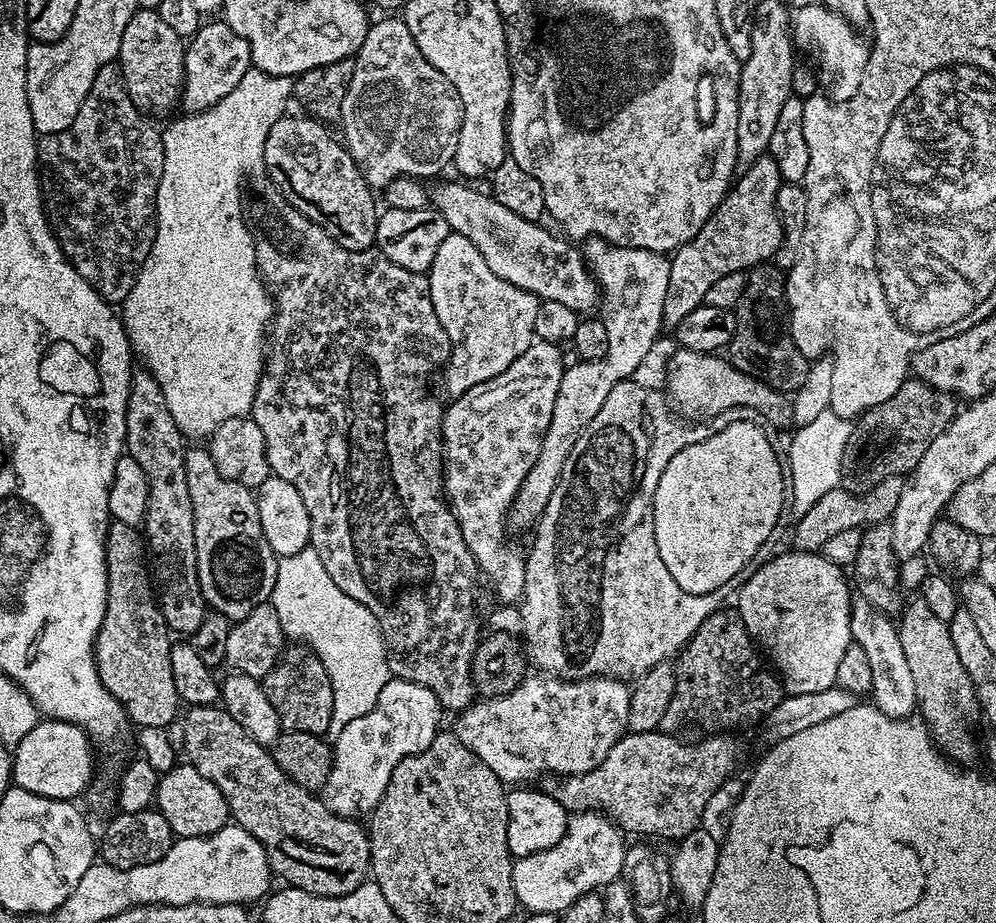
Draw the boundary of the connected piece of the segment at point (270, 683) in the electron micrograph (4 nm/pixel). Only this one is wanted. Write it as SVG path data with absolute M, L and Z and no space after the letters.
M299 642L285 647L280 654L280 661L270 670L270 674L262 677L264 693L274 706L274 710L280 719L280 727L286 732L305 732L315 736L324 736L330 726L330 718L334 714L334 690L330 686L330 674L326 674L326 666L318 658L318 654L313 652L306 644Z

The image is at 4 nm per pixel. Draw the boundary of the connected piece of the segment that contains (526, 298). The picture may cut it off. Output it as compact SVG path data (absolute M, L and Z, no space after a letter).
M449 231L426 275L434 314L438 314L438 322L452 343L452 359L442 372L449 397L460 396L470 386L502 374L537 339L535 319L541 300L506 282L506 278L498 278L470 238Z

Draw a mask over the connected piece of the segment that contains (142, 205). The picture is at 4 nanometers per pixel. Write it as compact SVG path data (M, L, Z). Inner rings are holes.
M113 62L94 74L90 94L70 127L43 137L36 146L40 194L56 241L74 270L113 306L123 305L130 294L156 237L156 195L164 169L164 141L159 131L140 124L140 119L142 113L128 97L120 65Z

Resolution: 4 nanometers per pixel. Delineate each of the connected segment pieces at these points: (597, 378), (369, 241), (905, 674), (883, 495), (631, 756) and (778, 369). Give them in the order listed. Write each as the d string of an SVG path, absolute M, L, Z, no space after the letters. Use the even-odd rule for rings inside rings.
M591 236L583 243L582 254L604 297L606 308L602 319L608 333L608 352L602 359L580 360L565 367L554 402L550 430L546 430L538 459L519 488L509 512L509 521L514 528L530 528L539 521L549 504L550 495L557 488L570 451L585 426L597 416L614 386L636 374L635 371L649 356L660 328L664 326L671 261L663 253L641 248L617 248Z
M285 114L270 126L262 168L268 171L276 187L273 189L306 214L306 218L321 224L330 238L351 252L367 252L376 242L378 207L356 165L357 157L352 156L337 137L336 141L321 121L304 116Z
M856 598L852 601L850 630L852 631L852 642L862 646L862 651L870 662L871 703L892 720L909 719L917 711L918 705L914 678L910 674L909 664L906 663L906 654L902 651L899 627L887 615L876 609L867 598Z
M891 475L890 478L884 478L878 486L866 492L850 492L842 486L827 491L806 514L795 521L793 547L799 552L820 552L826 542L845 530L861 529L889 521L894 510L897 509L901 497L900 492L905 486L906 482L903 477Z
M663 730L646 733L629 731L606 754L604 761L582 776L566 776L555 781L550 795L570 814L601 812L611 818L625 833L641 832L641 837L665 836L679 842L701 827L700 819L712 795L727 782L740 760L740 744L732 734L712 734L699 744L683 744L675 735Z
M761 262L747 273L742 298L734 309L734 338L728 343L726 352L732 365L738 370L767 378L781 389L795 390L802 386L810 360L802 354L802 350L798 350L798 346L794 346L794 338L788 328L784 299L785 279L785 273L772 262Z

